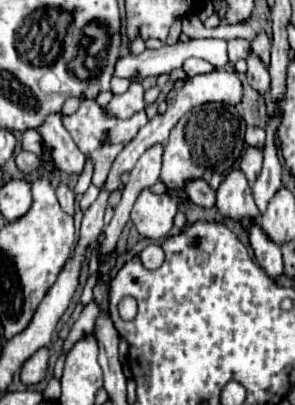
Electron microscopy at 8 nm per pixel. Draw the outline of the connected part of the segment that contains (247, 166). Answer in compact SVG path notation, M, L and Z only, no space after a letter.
M247 147L243 157L241 157L241 163L239 163L239 169L245 173L245 177L249 179L249 183L253 183L261 171L261 163L263 163L263 153L259 147Z

